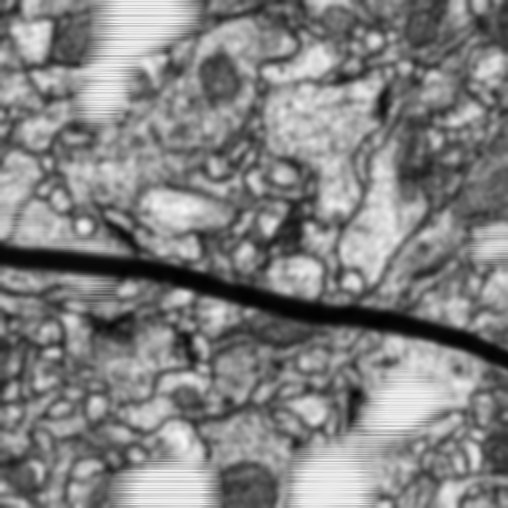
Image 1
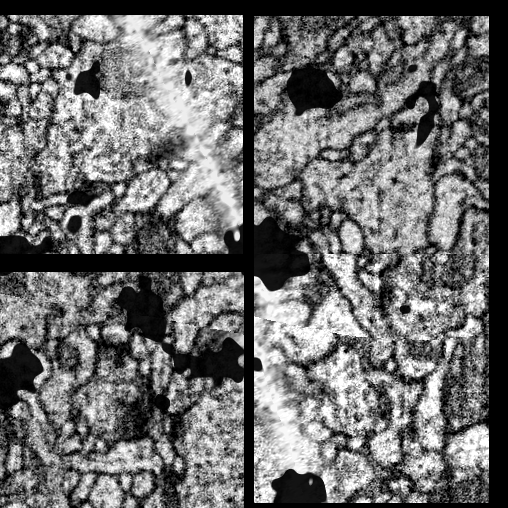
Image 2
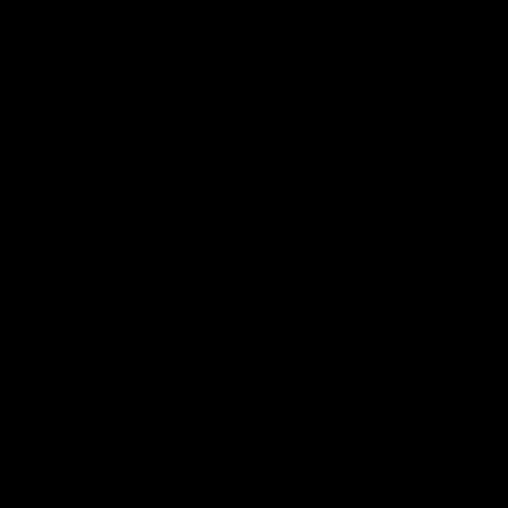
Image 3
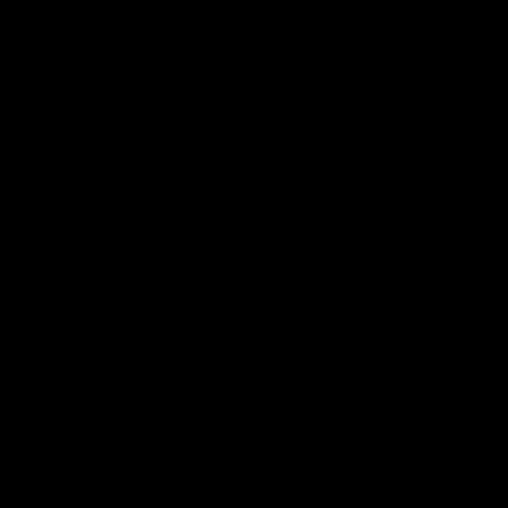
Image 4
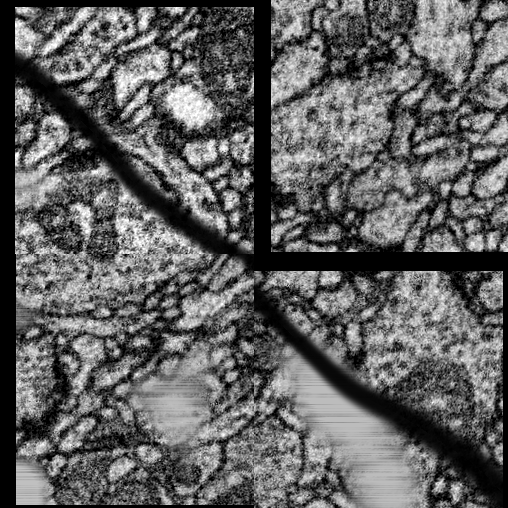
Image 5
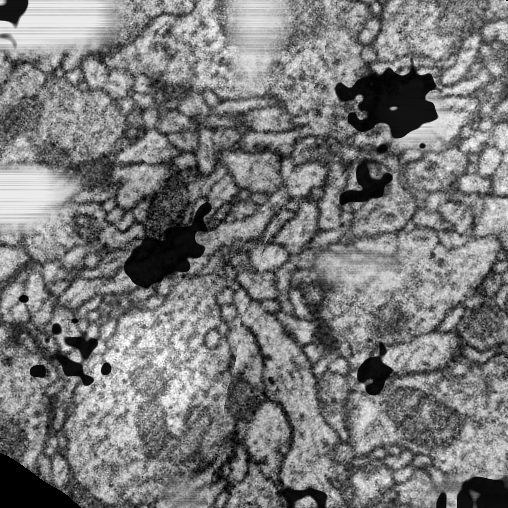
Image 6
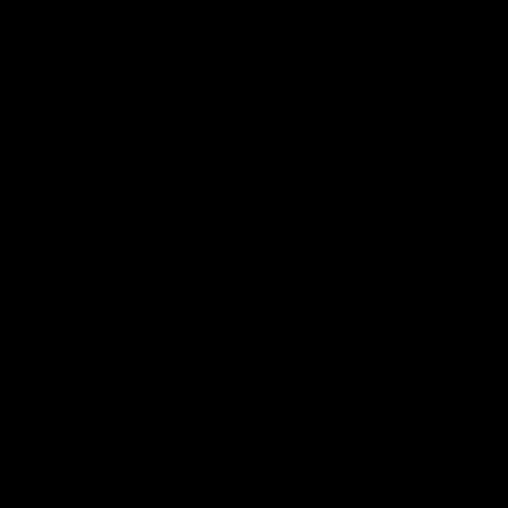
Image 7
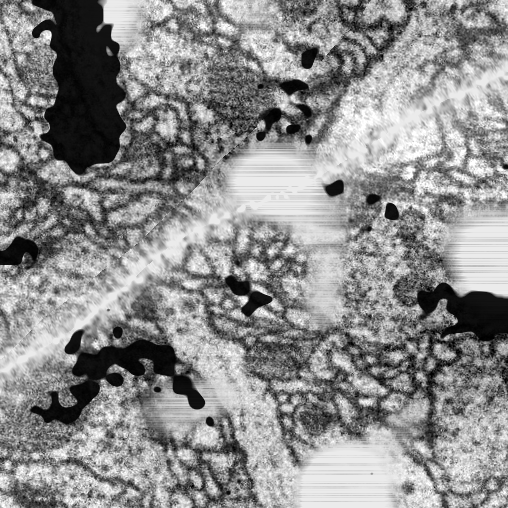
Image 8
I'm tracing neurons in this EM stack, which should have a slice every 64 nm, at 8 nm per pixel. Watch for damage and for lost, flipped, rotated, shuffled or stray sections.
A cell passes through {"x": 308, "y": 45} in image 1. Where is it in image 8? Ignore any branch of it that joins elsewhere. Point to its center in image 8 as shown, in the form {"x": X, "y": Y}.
{"x": 279, "y": 63}

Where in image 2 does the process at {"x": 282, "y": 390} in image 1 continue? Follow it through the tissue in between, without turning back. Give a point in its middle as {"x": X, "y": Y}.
{"x": 101, "y": 240}

